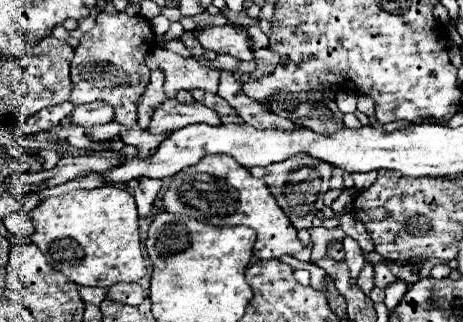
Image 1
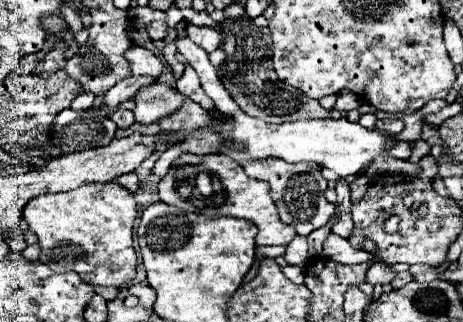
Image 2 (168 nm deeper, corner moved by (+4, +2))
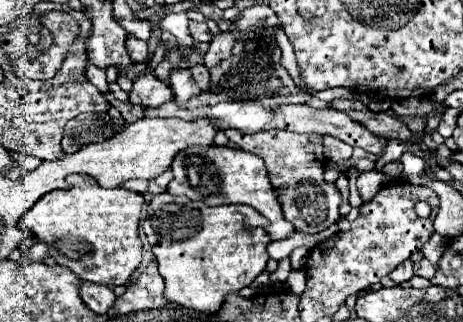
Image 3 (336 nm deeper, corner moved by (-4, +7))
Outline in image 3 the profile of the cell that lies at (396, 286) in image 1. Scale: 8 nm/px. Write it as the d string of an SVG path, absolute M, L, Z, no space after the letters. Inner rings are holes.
M422 259L420 263L414 265L414 273L420 275L420 277L426 277L426 279L432 279L434 277L434 271L436 271L436 265L430 263L428 259Z

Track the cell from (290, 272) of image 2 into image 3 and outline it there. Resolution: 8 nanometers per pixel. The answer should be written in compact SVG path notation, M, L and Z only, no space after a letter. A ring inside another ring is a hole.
M300 269L300 271L292 271L290 277L288 277L288 281L286 281L286 287L288 287L290 293L294 293L294 295L302 295L302 291L304 291L304 287L306 287L304 271L302 271L302 269Z

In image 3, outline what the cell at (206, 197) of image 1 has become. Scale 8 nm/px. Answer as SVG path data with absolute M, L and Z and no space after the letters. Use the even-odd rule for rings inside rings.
M192 145L176 155L172 173L174 179L168 185L168 193L172 195L186 195L188 199L198 199L208 205L244 203L254 207L268 219L266 233L270 235L270 239L286 239L290 233L294 233L294 227L282 217L282 209L274 195L274 187L270 185L264 161L254 153L232 147Z

